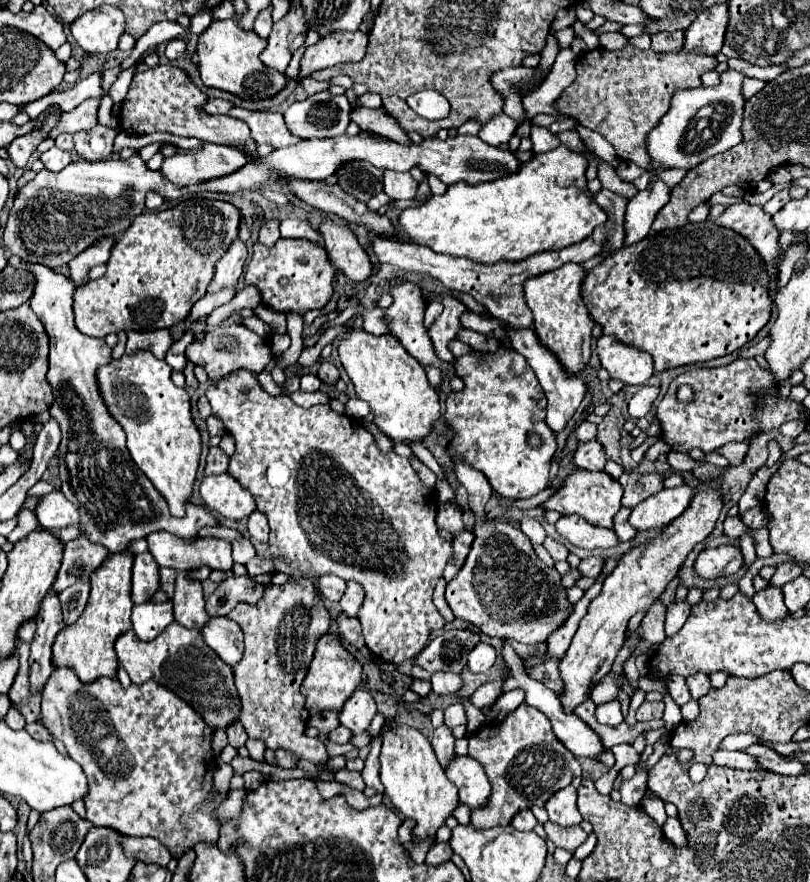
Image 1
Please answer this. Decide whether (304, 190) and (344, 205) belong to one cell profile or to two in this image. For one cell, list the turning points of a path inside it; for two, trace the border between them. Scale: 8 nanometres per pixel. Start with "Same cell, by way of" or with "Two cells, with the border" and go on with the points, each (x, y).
Same cell, by way of (322, 202)

